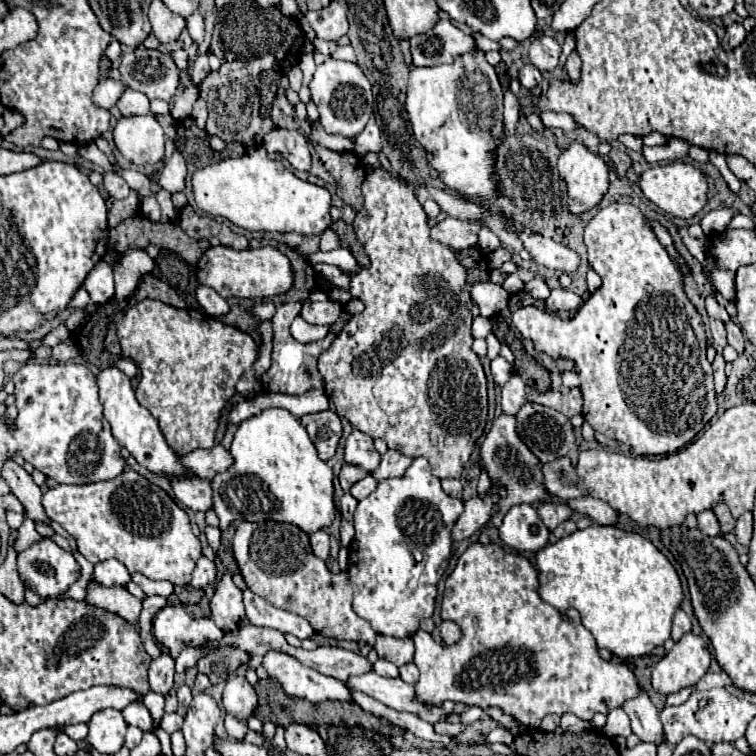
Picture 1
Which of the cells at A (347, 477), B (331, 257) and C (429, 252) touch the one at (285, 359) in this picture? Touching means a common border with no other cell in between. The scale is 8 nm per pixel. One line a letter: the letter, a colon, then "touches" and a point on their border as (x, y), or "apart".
A: apart
B: apart
C: touches (319, 370)

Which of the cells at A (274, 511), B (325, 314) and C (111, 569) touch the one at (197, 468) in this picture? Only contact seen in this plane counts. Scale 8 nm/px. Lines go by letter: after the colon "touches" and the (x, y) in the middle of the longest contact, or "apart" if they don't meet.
A: touches (224, 469)
B: apart
C: apart

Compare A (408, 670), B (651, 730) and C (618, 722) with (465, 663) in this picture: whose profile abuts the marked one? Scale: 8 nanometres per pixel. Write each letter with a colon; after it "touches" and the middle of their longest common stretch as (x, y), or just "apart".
A: touches (418, 671)
B: touches (631, 698)
C: touches (613, 709)

